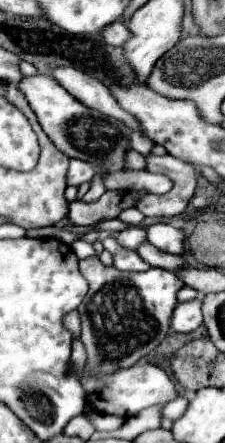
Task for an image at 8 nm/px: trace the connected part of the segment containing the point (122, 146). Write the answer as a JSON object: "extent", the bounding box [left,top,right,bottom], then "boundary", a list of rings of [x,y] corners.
{"extent":[20,75,128,201],"boundary":[[[32,75],[24,77],[20,81],[20,91],[30,103],[32,111],[38,117],[40,127],[50,137],[50,141],[56,145],[56,149],[66,151],[68,157],[86,159],[86,161],[100,161],[102,163],[102,175],[94,177],[90,183],[90,191],[82,197],[82,201],[94,201],[98,199],[106,189],[102,185],[102,179],[108,171],[122,171],[124,169],[124,153],[128,149],[126,143],[126,127],[116,119],[104,119],[100,113],[86,109],[80,101],[76,101],[56,79],[50,75]]]}

